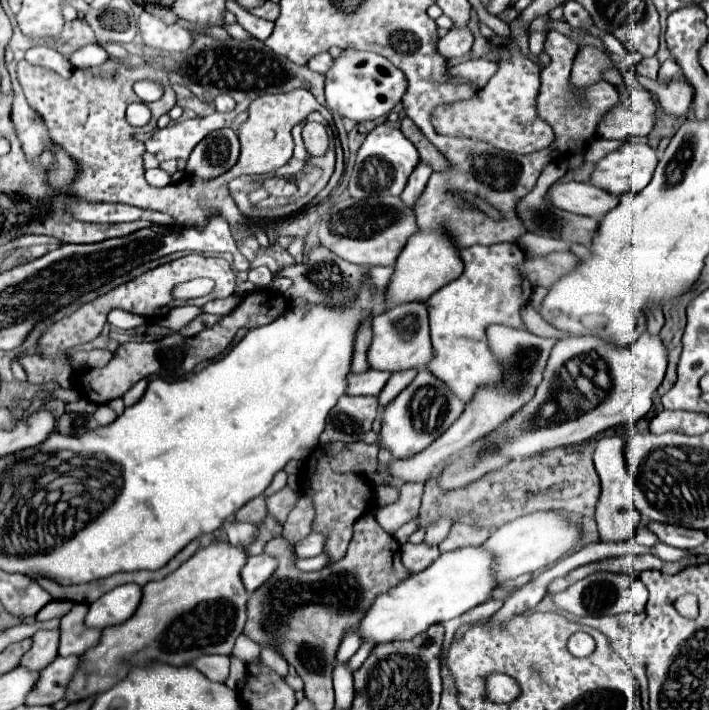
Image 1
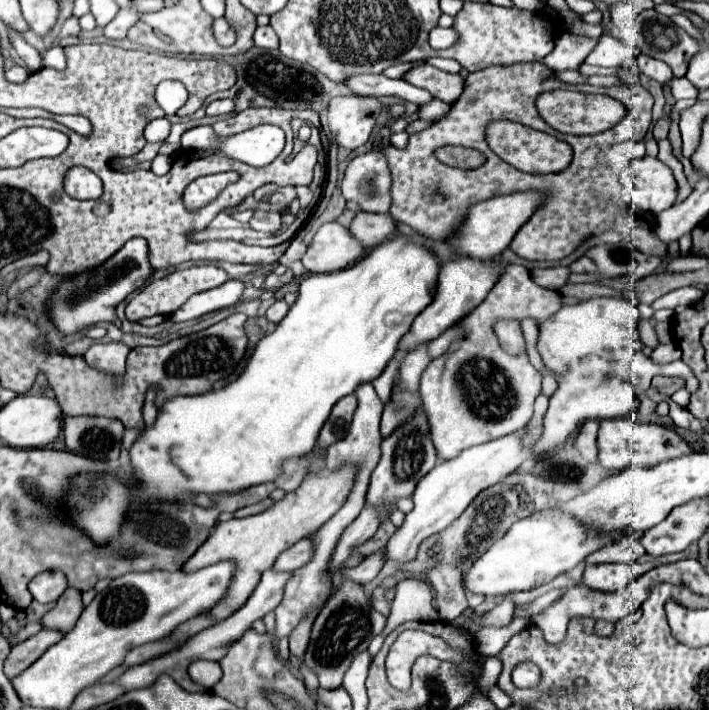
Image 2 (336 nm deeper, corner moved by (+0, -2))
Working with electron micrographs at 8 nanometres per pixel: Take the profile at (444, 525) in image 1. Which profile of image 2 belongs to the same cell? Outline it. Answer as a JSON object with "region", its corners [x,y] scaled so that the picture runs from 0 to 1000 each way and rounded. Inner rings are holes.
{"region":[[[615,797],[604,806],[604,814],[609,817],[615,831],[615,859],[621,865],[621,873],[635,876],[646,870],[660,856],[652,808],[646,808],[640,797]]]}

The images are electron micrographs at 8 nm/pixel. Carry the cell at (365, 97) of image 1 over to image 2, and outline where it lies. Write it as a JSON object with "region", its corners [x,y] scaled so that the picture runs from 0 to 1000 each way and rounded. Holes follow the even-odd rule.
{"region":[[[477,135],[465,144],[463,175],[477,206],[502,211],[516,203],[539,149],[528,135]]]}

